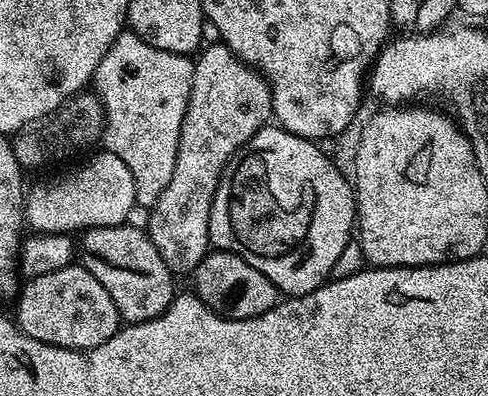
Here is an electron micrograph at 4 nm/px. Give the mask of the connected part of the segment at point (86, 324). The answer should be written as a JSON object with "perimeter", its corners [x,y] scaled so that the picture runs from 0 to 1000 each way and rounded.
{"perimeter":[[[145,664],[98,694],[59,702],[43,722],[33,768],[33,818],[49,836],[49,846],[66,846],[66,856],[82,856],[82,866],[115,876],[205,876],[205,866],[230,856],[230,846],[246,828],[246,803],[238,785],[238,765],[230,765],[230,745],[213,735],[197,694],[189,694],[160,664]]]}

